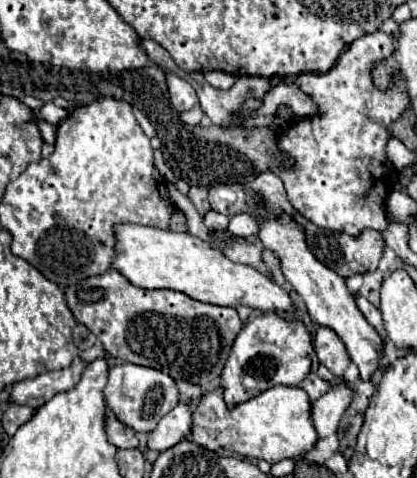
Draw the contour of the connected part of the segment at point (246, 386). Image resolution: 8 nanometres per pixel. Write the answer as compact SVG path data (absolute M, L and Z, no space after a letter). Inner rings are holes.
M265 314L249 320L239 336L233 342L233 348L229 352L227 364L221 372L221 388L223 388L223 400L231 404L241 404L243 400L251 400L251 396L257 396L259 392L265 392L271 386L285 384L285 386L297 386L311 370L311 358L313 358L313 342L311 334L301 322L287 322L277 314ZM259 356L269 356L275 360L275 372L271 378L261 378L261 370L251 370L251 362Z

